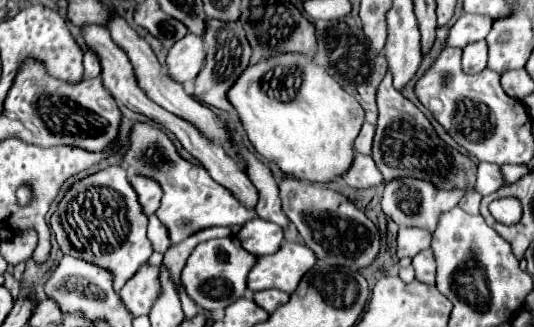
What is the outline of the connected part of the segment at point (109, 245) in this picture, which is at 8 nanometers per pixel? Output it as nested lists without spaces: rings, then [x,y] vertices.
[[[110,165],[70,187],[50,217],[50,227],[62,253],[92,261],[114,273],[116,291],[150,259],[152,243],[146,237],[146,217],[138,205],[126,169]]]

